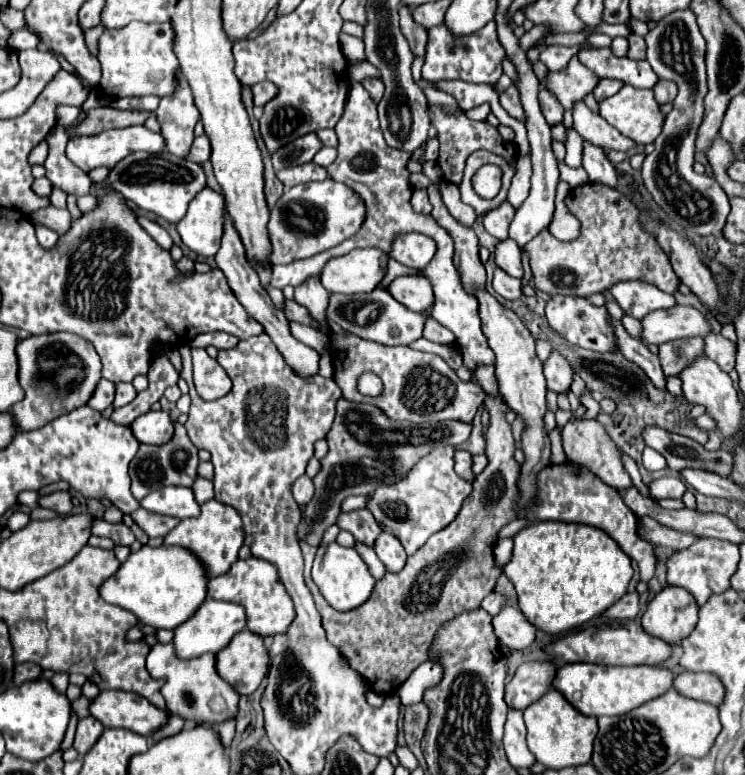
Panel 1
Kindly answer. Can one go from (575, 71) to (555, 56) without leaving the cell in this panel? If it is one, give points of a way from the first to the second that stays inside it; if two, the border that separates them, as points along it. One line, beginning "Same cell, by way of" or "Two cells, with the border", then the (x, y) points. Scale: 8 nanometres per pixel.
Two cells, with the border (549, 70), (552, 72), (560, 72), (561, 70), (565, 69), (565, 66), (568, 65), (571, 59), (577, 56)

